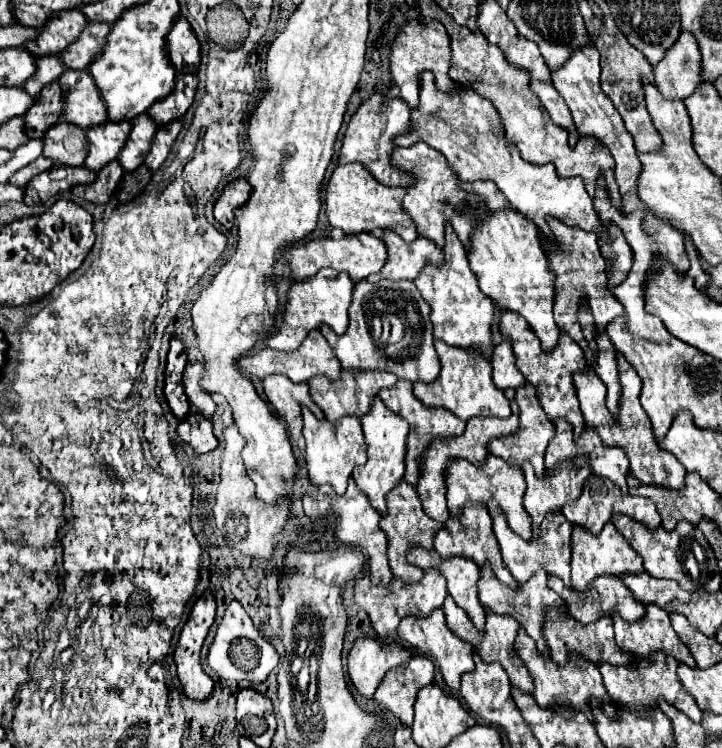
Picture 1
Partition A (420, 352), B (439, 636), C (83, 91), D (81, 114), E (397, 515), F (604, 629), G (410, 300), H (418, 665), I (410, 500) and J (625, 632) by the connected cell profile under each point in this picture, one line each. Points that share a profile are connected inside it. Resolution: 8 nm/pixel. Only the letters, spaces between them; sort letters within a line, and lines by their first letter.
A G
B
C D
E I
F
H
J

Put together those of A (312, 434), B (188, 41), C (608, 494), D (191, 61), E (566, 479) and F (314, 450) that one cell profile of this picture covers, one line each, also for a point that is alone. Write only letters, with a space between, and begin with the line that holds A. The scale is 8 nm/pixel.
A F
B D
C
E

